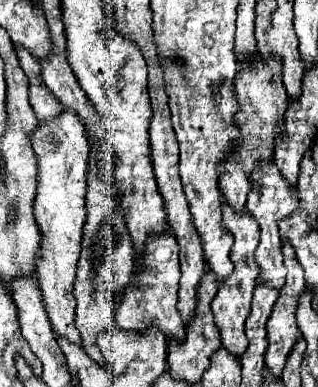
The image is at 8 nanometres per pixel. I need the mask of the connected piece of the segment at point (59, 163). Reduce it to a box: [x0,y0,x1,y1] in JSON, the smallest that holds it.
[32,111,90,345]

